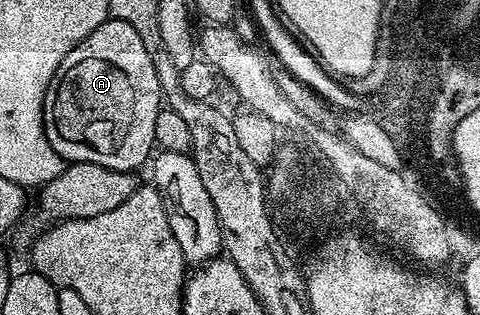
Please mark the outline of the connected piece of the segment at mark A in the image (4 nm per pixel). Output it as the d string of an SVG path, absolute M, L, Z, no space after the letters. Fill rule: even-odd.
M108 18L61 62L43 99L43 129L53 150L57 150L64 161L77 164L93 162L102 168L131 174L136 171L134 168L152 159L151 148L156 147L153 126L157 126L160 107L157 70L151 52L145 50L141 34L137 34L129 22Z

